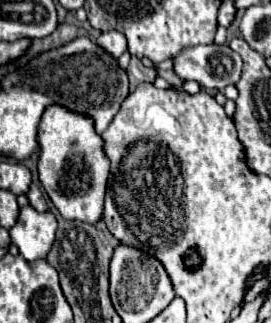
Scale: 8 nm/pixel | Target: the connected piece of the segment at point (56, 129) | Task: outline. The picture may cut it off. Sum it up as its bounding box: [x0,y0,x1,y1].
[38,105,110,223]

